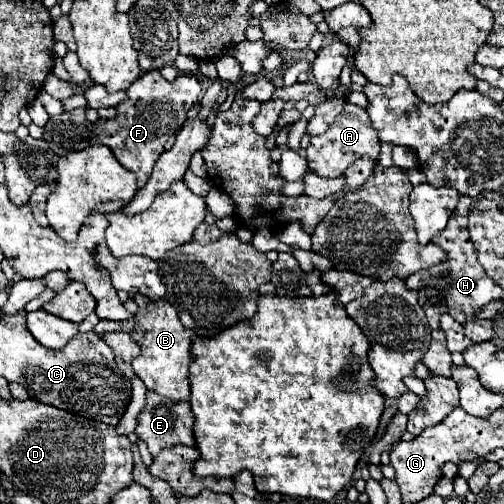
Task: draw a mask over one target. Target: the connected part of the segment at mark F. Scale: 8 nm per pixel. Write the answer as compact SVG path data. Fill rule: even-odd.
M147 71L127 89L127 97L129 97L127 101L119 103L115 107L117 115L113 119L103 119L103 121L95 123L93 141L101 143L101 145L107 145L113 151L113 155L117 157L117 161L125 169L129 169L131 173L137 175L137 187L141 189L147 183L149 175L151 175L155 159L163 153L163 145L167 143L167 139L173 133L177 133L183 127L183 123L187 119L187 111L195 105L195 101L201 99L201 85L199 85L199 81L197 81L197 77L193 73L179 73L175 81L165 81L159 71Z

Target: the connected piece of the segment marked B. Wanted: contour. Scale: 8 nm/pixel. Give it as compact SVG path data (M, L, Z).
M137 293L135 303L139 305L135 313L135 327L131 337L141 347L139 357L133 359L135 375L147 385L147 389L169 397L171 401L189 399L189 363L191 363L191 329L185 329L179 321L177 309L167 301L151 301Z

